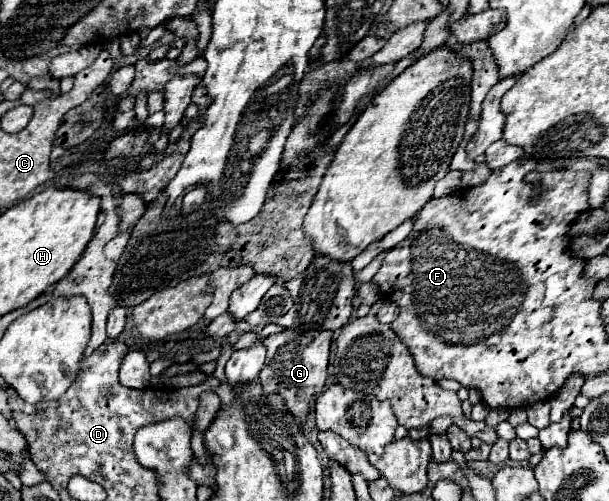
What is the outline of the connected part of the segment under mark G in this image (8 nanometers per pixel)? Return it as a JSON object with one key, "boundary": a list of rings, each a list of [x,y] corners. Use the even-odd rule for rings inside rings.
{"boundary":[[[284,330],[278,334],[270,334],[262,340],[264,348],[268,350],[266,368],[260,372],[260,386],[266,394],[280,394],[288,412],[294,416],[298,426],[304,426],[308,418],[308,404],[314,396],[318,396],[324,390],[326,378],[328,378],[328,356],[330,356],[330,342],[332,332],[322,332],[312,342],[300,344],[298,332]]]}

